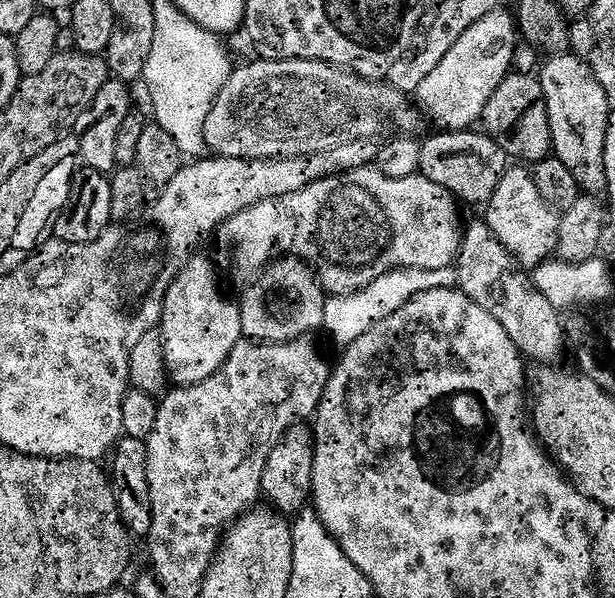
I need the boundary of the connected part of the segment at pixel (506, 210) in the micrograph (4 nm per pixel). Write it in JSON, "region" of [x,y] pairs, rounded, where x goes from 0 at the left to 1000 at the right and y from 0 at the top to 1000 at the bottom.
{"region":[[[821,286],[789,351],[785,368],[813,413],[828,420],[852,450],[868,450],[901,423],[911,363],[880,334],[859,286]]]}

